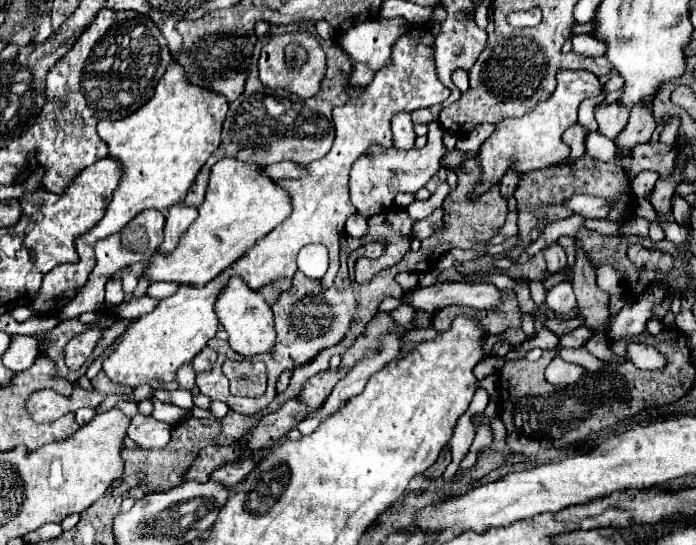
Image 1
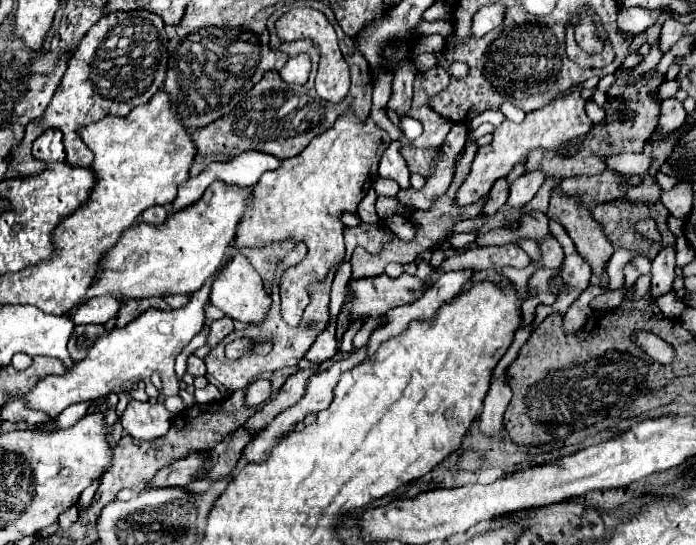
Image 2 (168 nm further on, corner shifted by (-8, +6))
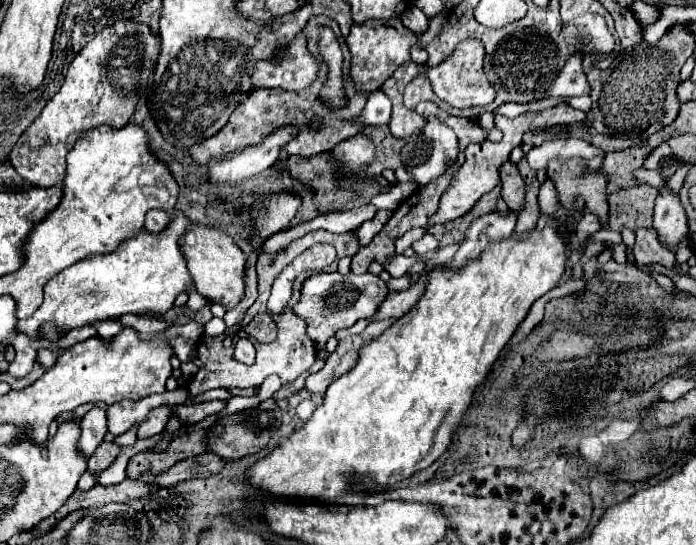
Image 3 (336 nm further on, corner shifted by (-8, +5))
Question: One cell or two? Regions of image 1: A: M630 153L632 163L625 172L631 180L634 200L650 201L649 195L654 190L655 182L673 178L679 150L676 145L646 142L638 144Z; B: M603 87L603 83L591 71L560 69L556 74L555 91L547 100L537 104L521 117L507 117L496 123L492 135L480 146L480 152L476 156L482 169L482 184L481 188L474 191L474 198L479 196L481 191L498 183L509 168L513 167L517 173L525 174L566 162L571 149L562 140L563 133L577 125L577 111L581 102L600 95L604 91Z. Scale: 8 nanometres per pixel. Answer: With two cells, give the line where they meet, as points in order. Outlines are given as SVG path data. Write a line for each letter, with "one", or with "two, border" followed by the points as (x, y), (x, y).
A: two, border (659, 178), (652, 170), (643, 170), (631, 181)
B: one

